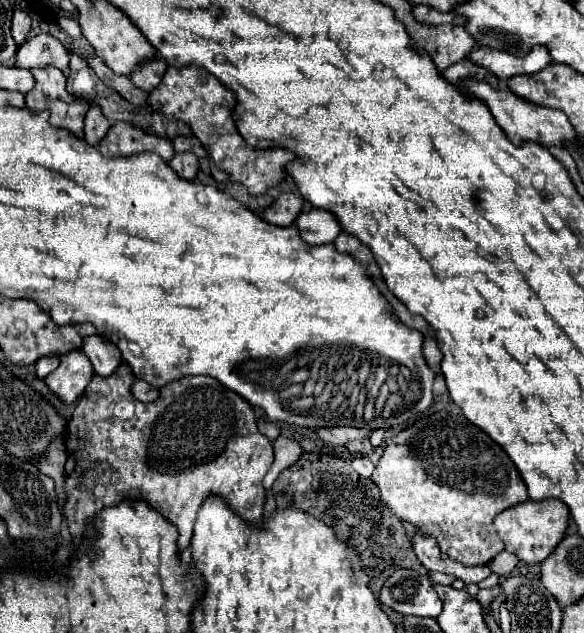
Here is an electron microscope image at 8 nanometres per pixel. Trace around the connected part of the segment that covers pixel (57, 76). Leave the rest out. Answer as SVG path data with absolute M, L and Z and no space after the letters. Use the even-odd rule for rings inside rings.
M54 66L34 68L32 74L36 78L36 86L26 94L26 108L30 108L32 112L50 110L52 126L66 128L74 136L84 138L84 116L68 116L72 96L66 90L66 76Z

